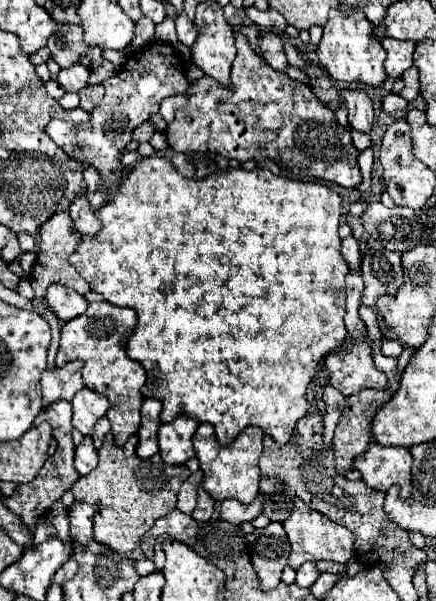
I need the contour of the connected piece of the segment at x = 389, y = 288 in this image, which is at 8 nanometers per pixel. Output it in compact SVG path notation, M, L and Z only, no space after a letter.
M347 212L347 224L351 226L353 236L359 240L363 256L361 270L365 288L361 292L361 302L365 306L375 306L379 296L395 294L401 288L401 254L389 252L381 246L379 240L373 240L361 224L361 216L353 216L351 212Z

